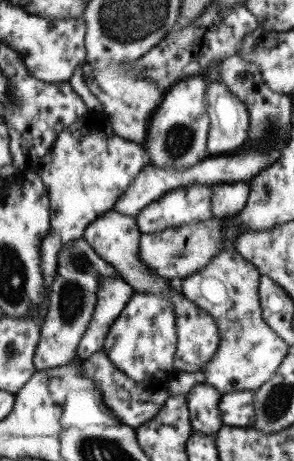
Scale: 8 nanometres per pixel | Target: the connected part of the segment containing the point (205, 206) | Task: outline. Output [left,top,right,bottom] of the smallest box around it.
[136,183,212,234]

